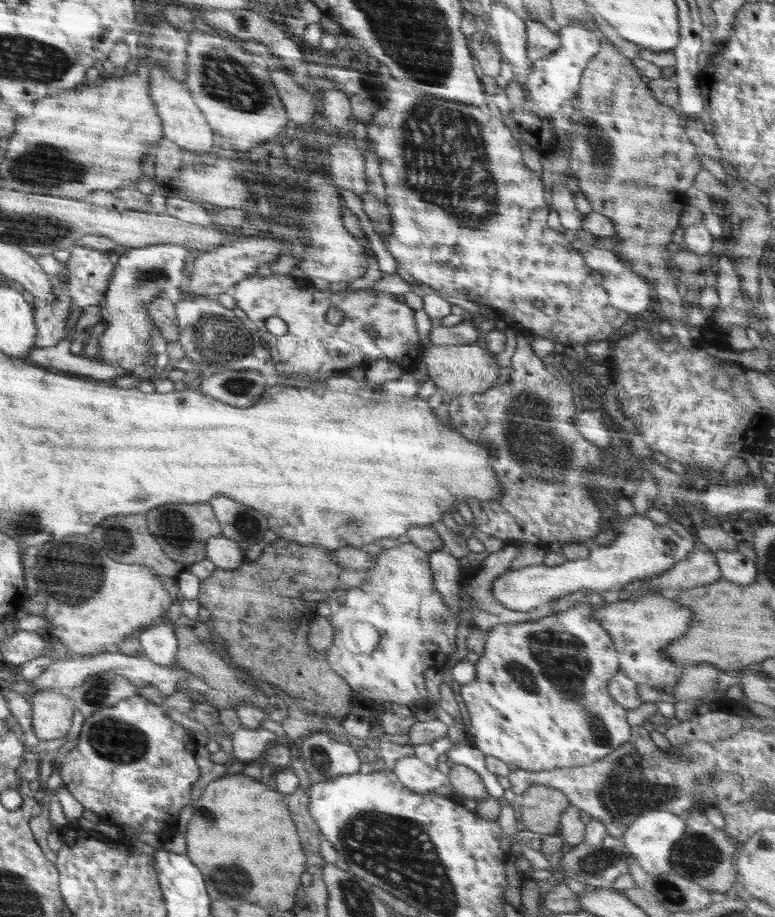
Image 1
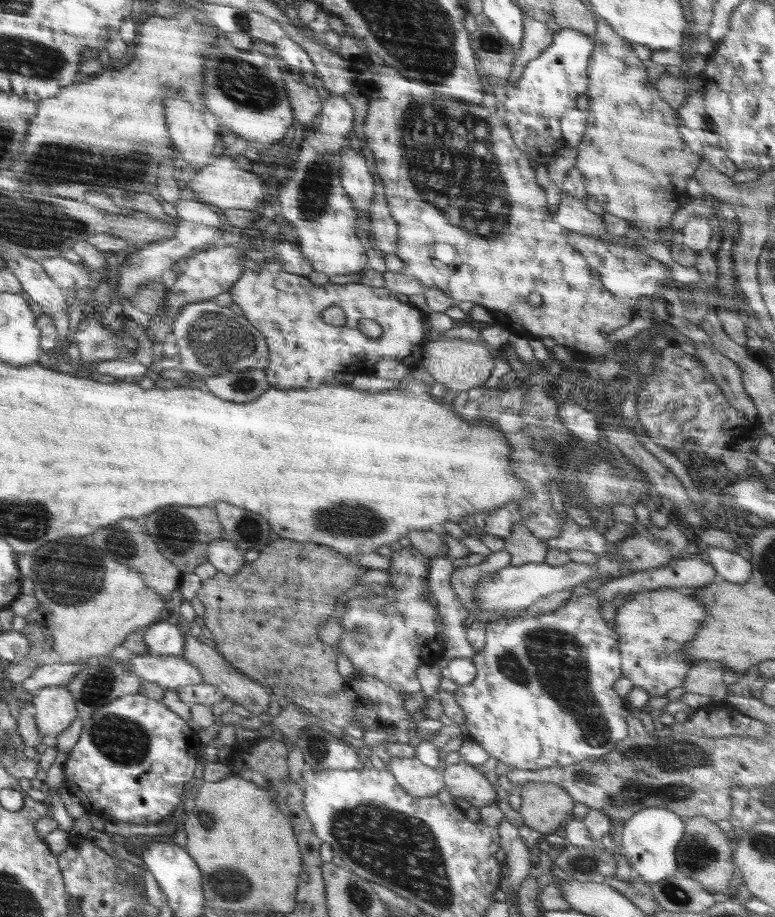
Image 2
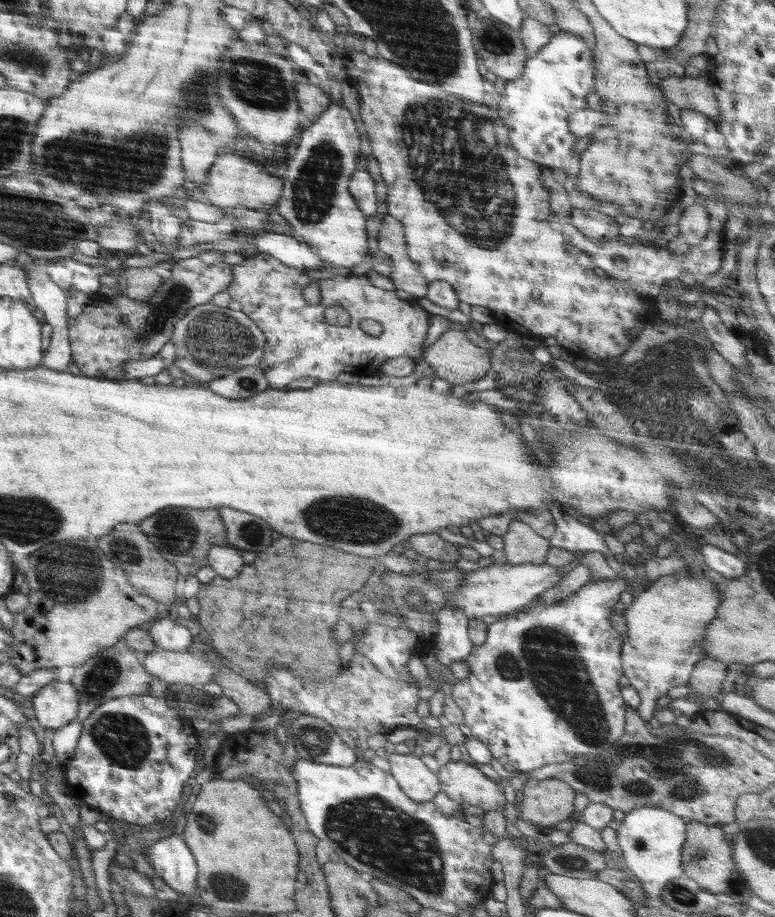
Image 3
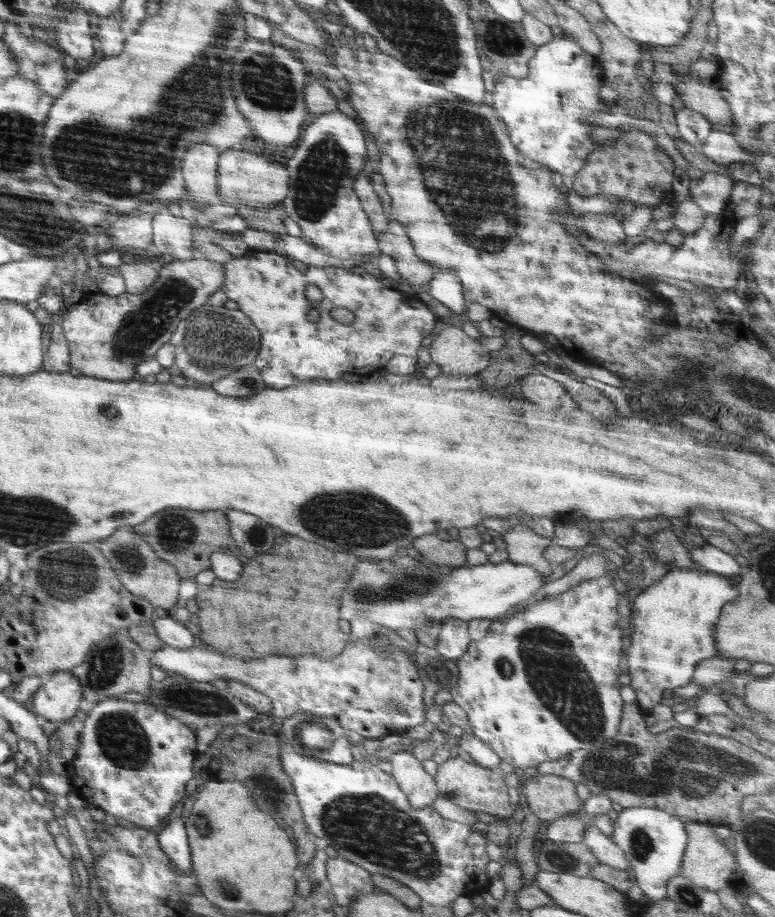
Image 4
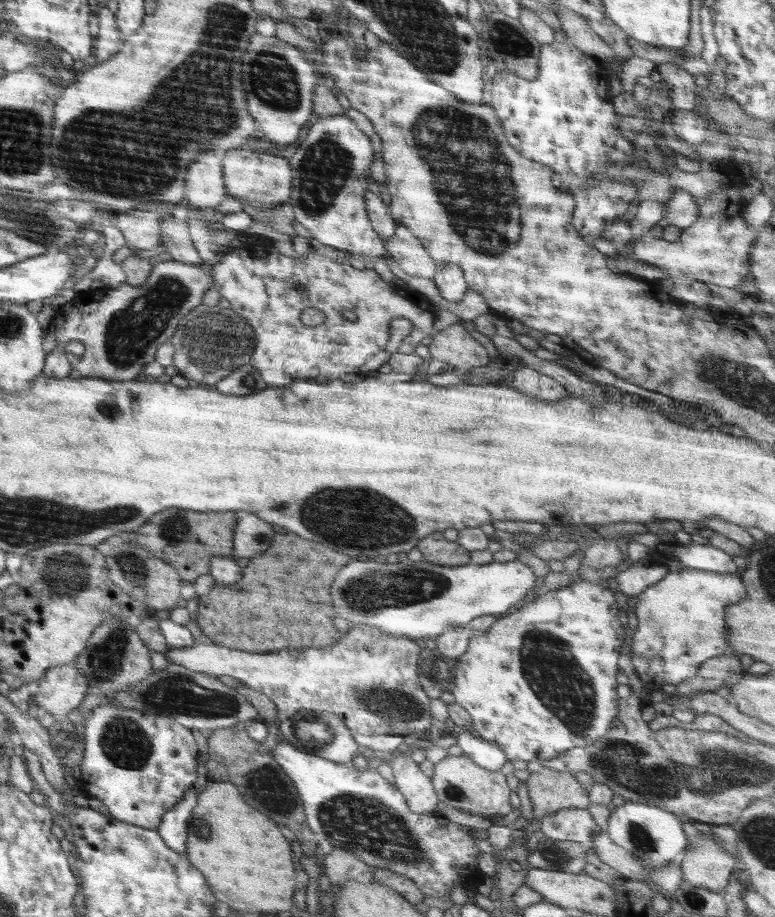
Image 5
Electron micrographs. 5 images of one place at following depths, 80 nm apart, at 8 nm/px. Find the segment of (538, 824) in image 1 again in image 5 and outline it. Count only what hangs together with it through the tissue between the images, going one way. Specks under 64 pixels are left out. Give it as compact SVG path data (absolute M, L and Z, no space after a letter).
M551 768L531 773L524 781L533 804L535 820L554 814L564 808L588 808L589 793L571 772L558 772Z

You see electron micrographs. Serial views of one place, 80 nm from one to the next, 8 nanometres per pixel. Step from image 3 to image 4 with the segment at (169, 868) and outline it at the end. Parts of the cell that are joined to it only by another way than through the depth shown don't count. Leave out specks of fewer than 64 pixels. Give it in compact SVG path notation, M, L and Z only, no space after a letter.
M177 810L170 815L170 821L159 834L162 849L170 855L171 864L177 872L188 874L192 871L191 850L187 839L185 820Z

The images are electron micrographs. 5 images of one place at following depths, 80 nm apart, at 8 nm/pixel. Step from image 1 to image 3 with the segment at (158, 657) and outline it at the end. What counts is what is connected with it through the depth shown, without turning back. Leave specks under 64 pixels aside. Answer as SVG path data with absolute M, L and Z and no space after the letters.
M157 618L147 628L159 650L173 650L174 652L184 653L190 643L196 640L196 637L192 636L188 628L182 626L180 622L172 622L168 618Z

